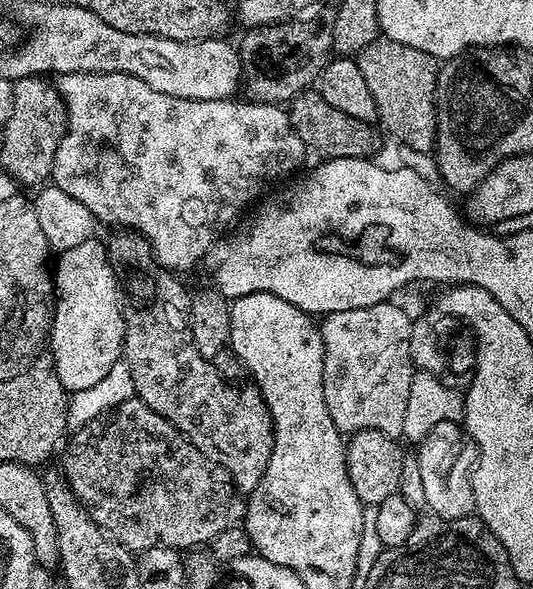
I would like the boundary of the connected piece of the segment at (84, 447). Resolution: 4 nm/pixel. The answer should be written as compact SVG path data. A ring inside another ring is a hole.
M133 398L122 402L103 418L94 420L86 427L73 431L71 435L72 441L69 442L68 449L64 452L64 465L62 465L66 479L76 491L76 497L80 499L81 504L88 509L88 513L94 518L94 522L98 522L98 526L102 526L104 531L110 533L119 544L126 546L129 552L139 554L158 546L177 550L196 550L207 545L218 534L222 534L222 530L239 525L243 521L245 501L238 498L237 493L227 483L224 485L215 476L217 473L214 471L213 465L193 446L192 441L183 432L179 432L165 416L150 410L150 406L143 404L140 399Z

